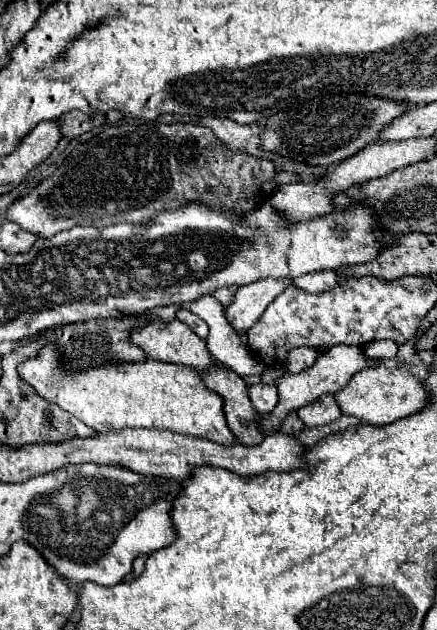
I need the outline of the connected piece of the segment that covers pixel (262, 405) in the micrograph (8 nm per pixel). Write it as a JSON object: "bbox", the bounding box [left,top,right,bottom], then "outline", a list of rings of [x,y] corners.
{"bbox":[248,383,278,415],"outline":[[[260,383],[260,385],[248,385],[248,395],[252,399],[252,405],[258,413],[266,415],[270,413],[276,403],[278,403],[278,391],[276,391],[276,385],[266,385],[266,383]]]}

